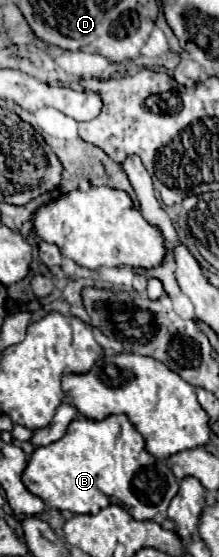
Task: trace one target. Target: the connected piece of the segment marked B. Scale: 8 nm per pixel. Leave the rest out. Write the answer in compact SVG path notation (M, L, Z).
M79 416L61 440L33 450L23 472L23 484L49 508L97 514L101 508L117 504L135 520L151 520L167 512L169 500L177 494L173 472L165 462L145 452L145 442L127 416L107 416L103 420Z

